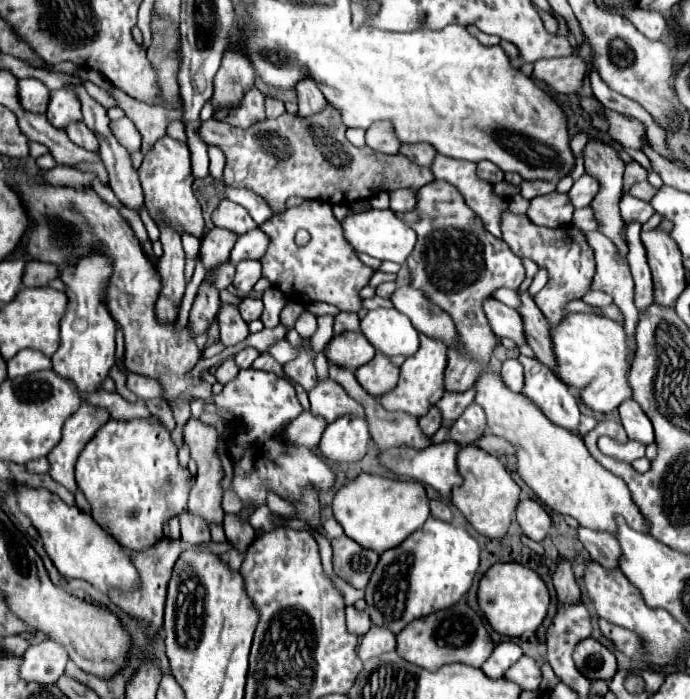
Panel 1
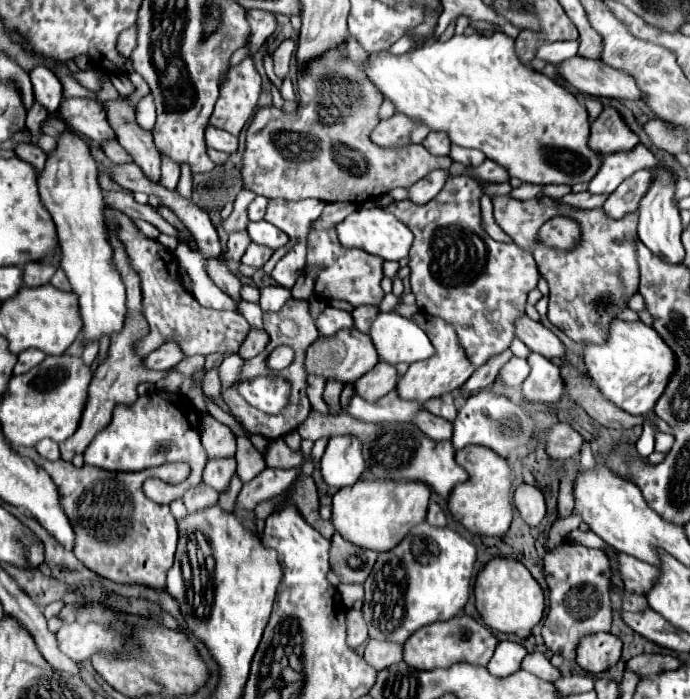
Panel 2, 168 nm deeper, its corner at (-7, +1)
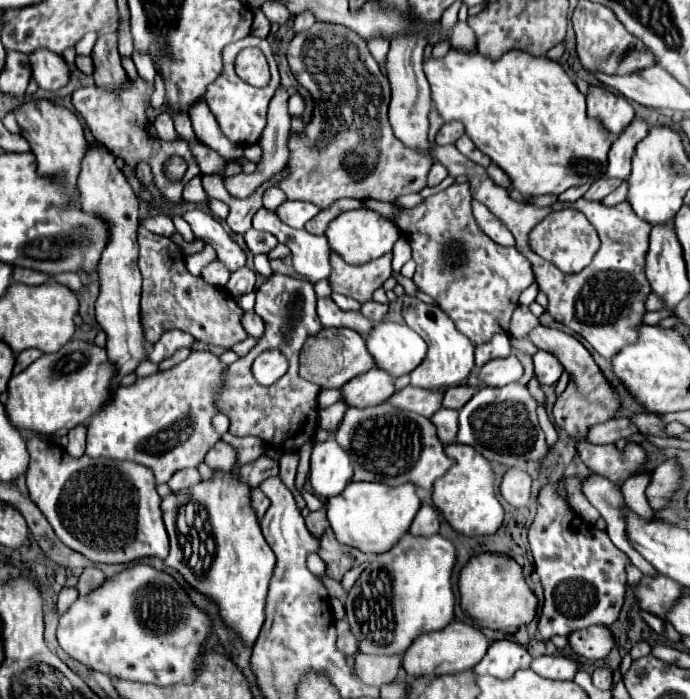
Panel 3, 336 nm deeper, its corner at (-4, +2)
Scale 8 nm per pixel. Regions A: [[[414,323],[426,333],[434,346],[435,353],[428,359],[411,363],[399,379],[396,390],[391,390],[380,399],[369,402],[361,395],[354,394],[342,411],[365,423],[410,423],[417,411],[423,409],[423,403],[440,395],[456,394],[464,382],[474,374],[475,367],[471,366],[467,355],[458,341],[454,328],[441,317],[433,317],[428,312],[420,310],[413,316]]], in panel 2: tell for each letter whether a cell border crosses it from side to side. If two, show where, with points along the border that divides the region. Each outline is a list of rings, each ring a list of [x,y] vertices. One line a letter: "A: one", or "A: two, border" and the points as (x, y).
A: two, border (395, 390), (401, 398), (422, 404)

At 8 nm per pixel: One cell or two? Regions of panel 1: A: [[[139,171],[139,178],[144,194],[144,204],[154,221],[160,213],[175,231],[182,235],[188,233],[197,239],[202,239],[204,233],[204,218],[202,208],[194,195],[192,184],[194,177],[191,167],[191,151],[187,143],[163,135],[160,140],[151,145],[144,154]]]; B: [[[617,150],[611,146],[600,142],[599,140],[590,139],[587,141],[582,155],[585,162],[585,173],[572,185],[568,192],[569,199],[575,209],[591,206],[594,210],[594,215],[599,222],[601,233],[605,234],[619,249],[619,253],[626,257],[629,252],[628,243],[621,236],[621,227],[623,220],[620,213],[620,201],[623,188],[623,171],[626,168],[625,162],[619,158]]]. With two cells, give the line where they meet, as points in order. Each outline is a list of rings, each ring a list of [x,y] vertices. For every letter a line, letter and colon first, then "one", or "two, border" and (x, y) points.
A: one
B: two, border (586, 170), (595, 178), (599, 185), (598, 191), (591, 199), (590, 205)

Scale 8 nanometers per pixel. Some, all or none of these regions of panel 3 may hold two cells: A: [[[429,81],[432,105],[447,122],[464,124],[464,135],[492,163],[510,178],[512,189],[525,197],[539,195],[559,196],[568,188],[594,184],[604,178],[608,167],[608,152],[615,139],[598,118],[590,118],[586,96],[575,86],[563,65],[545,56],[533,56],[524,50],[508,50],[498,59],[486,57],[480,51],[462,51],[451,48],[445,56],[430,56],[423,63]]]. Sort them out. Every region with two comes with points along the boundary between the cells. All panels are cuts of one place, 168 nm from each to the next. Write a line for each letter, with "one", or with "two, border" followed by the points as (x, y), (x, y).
A: one

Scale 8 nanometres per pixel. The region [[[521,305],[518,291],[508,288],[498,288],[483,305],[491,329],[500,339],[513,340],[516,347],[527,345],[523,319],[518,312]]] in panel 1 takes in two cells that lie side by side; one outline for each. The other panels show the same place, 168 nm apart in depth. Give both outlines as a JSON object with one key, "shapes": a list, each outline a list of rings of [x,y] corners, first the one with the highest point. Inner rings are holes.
{"shapes":[[[[498,288],[497,291],[492,294],[492,297],[517,311],[520,310],[522,305],[521,299],[519,299],[518,291],[513,289]]],[[[488,298],[483,305],[484,312],[489,319],[491,329],[500,339],[509,338],[516,347],[527,345],[523,319],[521,313],[514,308],[502,304],[499,300]]]]}

